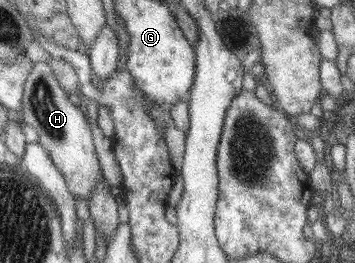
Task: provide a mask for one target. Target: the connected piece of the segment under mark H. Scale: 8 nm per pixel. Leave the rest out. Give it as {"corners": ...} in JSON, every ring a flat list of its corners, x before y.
{"corners":[[38,62,25,85,21,122,38,134,38,142,49,151,55,166,64,174,69,190,87,203,101,179,101,169,85,115,83,106,60,85,47,62]]}

